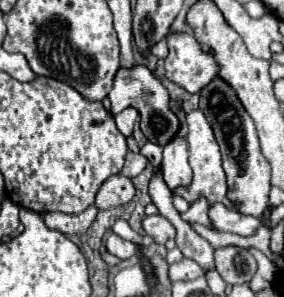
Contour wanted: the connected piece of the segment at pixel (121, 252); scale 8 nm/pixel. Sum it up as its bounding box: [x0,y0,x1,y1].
[107,234,137,260]

